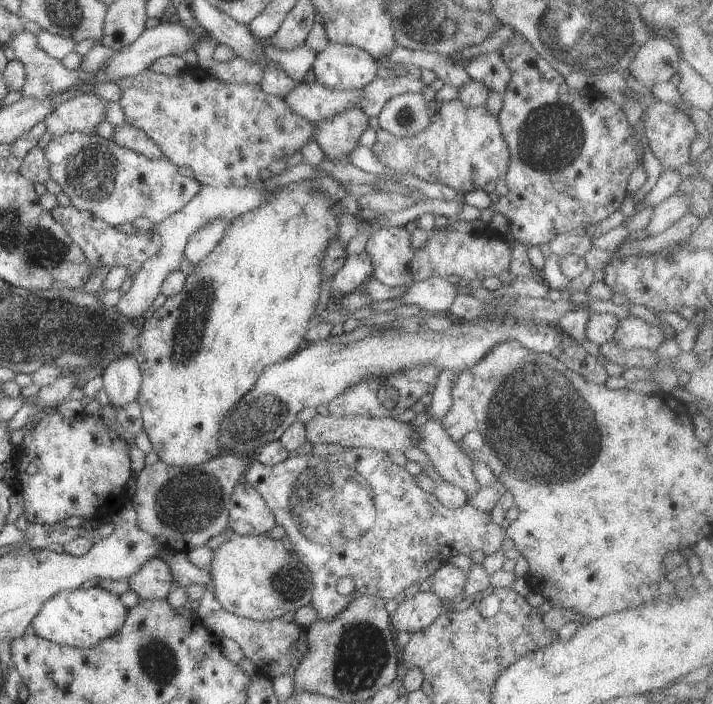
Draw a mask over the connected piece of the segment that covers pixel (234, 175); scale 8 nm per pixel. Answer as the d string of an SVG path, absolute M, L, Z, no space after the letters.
M149 68L113 83L122 89L118 102L125 114L125 122L143 130L175 165L192 168L202 186L250 186L259 180L260 170L270 166L271 162L291 157L305 142L315 140L313 123L296 114L281 98L266 94L261 85L225 83L212 76L165 75Z

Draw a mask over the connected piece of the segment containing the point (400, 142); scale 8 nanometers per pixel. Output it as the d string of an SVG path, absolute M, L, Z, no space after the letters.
M459 98L448 102L429 102L434 109L430 124L419 133L399 137L379 128L371 148L373 155L394 172L414 174L426 182L454 188L458 194L482 189L492 180L503 178L509 169L511 150L504 140L496 116L486 106L468 108Z

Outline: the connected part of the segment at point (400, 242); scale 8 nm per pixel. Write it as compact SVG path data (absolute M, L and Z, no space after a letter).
M410 226L388 227L380 229L369 236L365 251L371 254L373 262L373 278L395 290L415 281L411 273L410 262L415 250L411 245Z

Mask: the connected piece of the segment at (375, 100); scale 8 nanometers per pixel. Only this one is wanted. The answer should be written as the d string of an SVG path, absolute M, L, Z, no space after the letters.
M407 74L391 75L386 79L377 77L361 90L363 95L359 106L369 118L372 118L380 114L387 100L404 93L420 93L425 86L420 79Z

